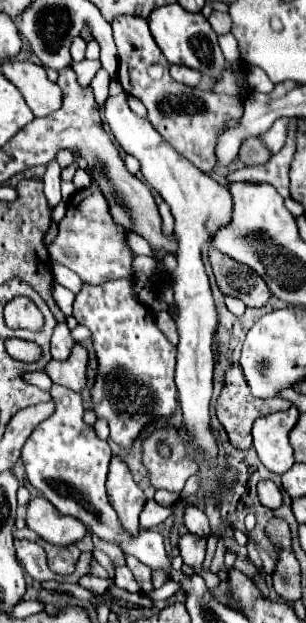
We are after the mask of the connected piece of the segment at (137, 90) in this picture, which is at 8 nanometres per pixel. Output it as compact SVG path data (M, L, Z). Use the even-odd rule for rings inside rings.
M117 16L113 22L113 36L119 48L119 70L117 80L123 84L125 92L139 98L147 108L147 120L153 128L187 160L191 160L199 170L211 172L215 166L215 140L223 134L225 122L243 116L243 106L239 98L215 92L203 92L175 82L169 76L169 62L159 52L149 26L139 16Z

